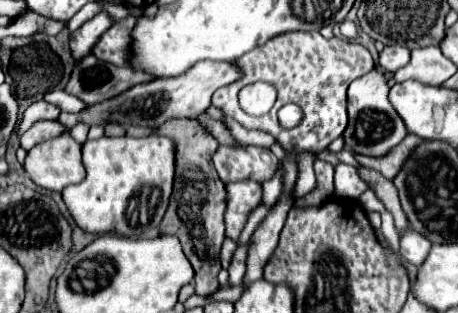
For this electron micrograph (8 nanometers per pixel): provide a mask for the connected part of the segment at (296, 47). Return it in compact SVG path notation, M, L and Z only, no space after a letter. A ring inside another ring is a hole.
M290 32L290 34L280 34L272 40L268 40L264 46L258 46L256 50L244 54L240 58L240 64L246 70L244 78L240 82L234 82L230 86L216 90L212 96L212 106L222 110L224 114L232 116L246 128L258 128L258 130L270 132L288 154L288 160L282 162L284 164L284 190L282 190L280 198L276 200L270 216L252 234L252 246L250 246L248 262L246 262L248 268L246 268L246 276L244 276L244 282L250 284L250 282L262 278L262 268L266 264L264 260L268 260L268 256L272 254L272 248L276 246L280 230L286 222L286 214L292 208L294 200L292 200L290 192L292 192L296 176L298 176L298 154L304 150L320 152L344 132L346 122L348 122L346 90L352 80L360 78L362 74L366 74L374 68L374 60L372 60L370 52L364 46L360 46L358 42L350 42L344 38L326 40L320 32ZM258 80L272 84L278 92L278 98L268 114L250 116L250 114L244 114L244 110L238 106L238 90L244 86L244 82L258 82ZM288 102L298 104L302 108L302 120L292 130L282 128L278 122L278 116L276 116L276 112Z

